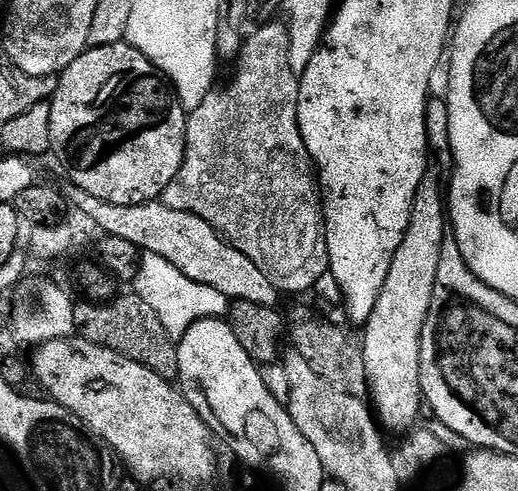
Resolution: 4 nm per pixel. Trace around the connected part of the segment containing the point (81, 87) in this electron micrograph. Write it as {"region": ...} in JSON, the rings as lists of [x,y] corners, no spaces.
{"region":[[[125,41],[102,46],[91,46],[82,52],[72,65],[68,65],[66,70],[61,72],[58,79],[58,87],[54,91],[54,96],[48,103],[48,128],[49,128],[49,150],[52,155],[58,158],[60,166],[66,170],[66,175],[73,186],[80,188],[84,193],[91,194],[92,197],[99,198],[100,201],[110,202],[114,206],[139,206],[141,203],[155,202],[161,196],[162,191],[172,181],[177,170],[180,169],[184,161],[185,153],[185,131],[187,112],[176,98],[175,92],[169,82],[160,74],[146,55]]]}

